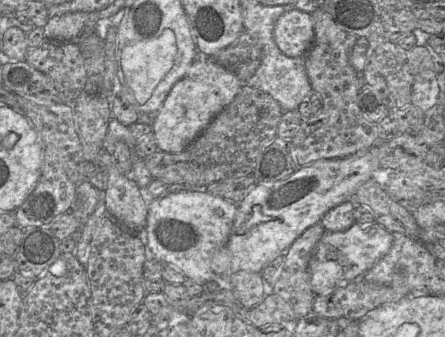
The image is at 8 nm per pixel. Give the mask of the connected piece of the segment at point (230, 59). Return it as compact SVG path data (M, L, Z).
M243 30L234 43L214 57L202 57L215 60L246 83L261 63L262 45L254 35Z

